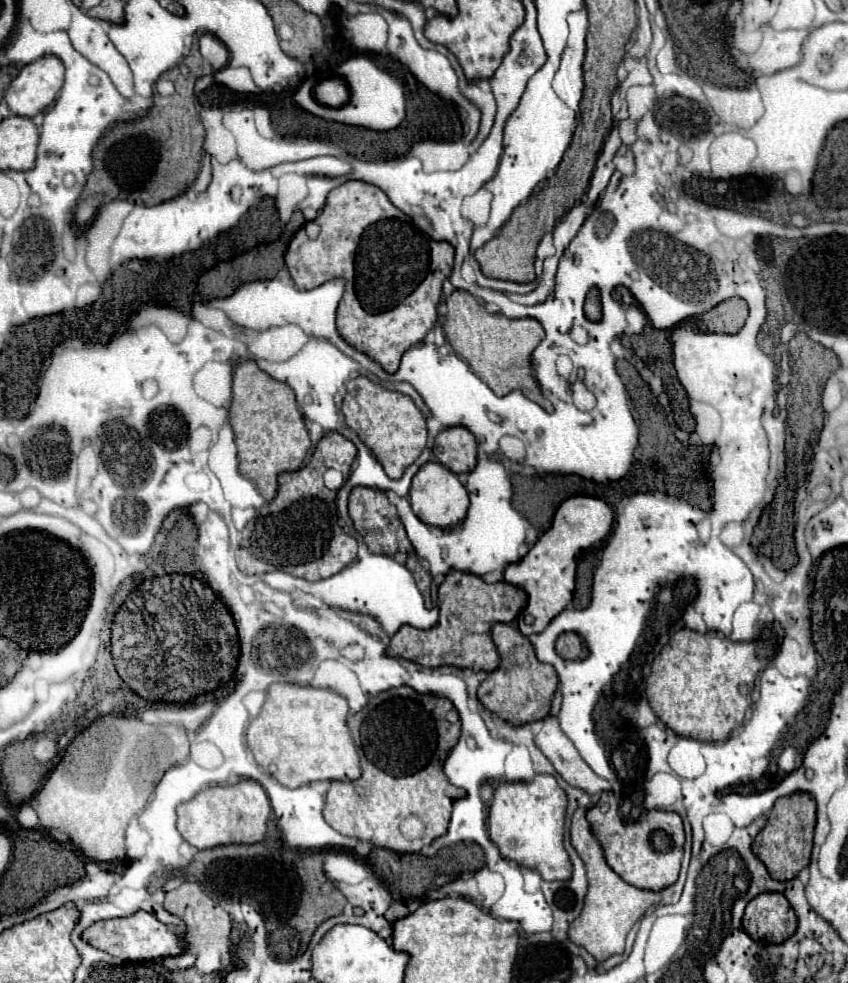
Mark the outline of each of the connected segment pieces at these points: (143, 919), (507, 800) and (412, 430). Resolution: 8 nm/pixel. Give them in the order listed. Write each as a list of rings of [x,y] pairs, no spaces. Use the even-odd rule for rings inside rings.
[[[137,911],[129,917],[121,919],[109,919],[109,921],[97,921],[91,927],[83,931],[83,941],[111,953],[113,957],[119,957],[123,961],[151,961],[151,959],[165,959],[175,957],[185,951],[185,933],[173,931],[171,925],[161,923],[147,911]]]
[[[535,775],[531,783],[501,783],[489,809],[489,837],[505,859],[537,869],[545,881],[571,877],[573,865],[563,847],[567,795],[553,775]]]
[[[359,375],[347,383],[347,397],[343,399],[343,415],[347,425],[359,439],[377,455],[385,473],[399,479],[403,471],[421,455],[427,443],[427,423],[409,395],[389,391],[367,377]]]

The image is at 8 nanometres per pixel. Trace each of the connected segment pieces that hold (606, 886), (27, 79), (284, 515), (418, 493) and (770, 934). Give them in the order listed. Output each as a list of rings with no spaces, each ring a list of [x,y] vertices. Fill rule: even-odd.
[[[579,807],[573,813],[571,819],[571,845],[583,859],[587,867],[587,879],[589,879],[589,891],[585,897],[585,907],[581,915],[571,923],[569,927],[569,939],[575,945],[585,947],[597,961],[605,961],[611,955],[619,955],[625,949],[625,937],[629,929],[645,915],[649,905],[657,905],[661,901],[661,893],[655,891],[643,891],[629,883],[625,883],[603,859],[603,851],[599,843],[595,841],[589,821],[587,821],[587,809]]]
[[[53,55],[25,65],[5,91],[9,109],[21,117],[35,117],[47,109],[63,85],[63,71],[63,63]]]
[[[329,431],[317,443],[315,453],[305,467],[281,473],[277,497],[271,503],[263,505],[243,529],[243,533],[249,533],[249,555],[255,555],[259,561],[267,563],[267,567],[283,569],[307,581],[331,577],[349,563],[353,563],[357,559],[357,541],[347,535],[337,523],[335,497],[333,493],[323,489],[323,471],[329,467],[339,471],[351,471],[355,455],[357,449],[349,439],[345,439],[337,431]]]
[[[427,461],[425,465],[419,467],[417,475],[411,481],[411,491],[409,491],[409,503],[413,513],[427,525],[435,527],[451,527],[457,525],[465,519],[467,507],[469,507],[469,497],[461,481],[457,479],[455,473],[451,473],[445,465],[437,461]]]
[[[761,893],[747,905],[743,929],[755,941],[783,943],[797,931],[797,917],[785,895]]]

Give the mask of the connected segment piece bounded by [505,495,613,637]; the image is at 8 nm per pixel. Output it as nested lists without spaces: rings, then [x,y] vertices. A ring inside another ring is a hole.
[[[575,495],[565,499],[561,505],[553,517],[553,525],[539,537],[529,553],[521,561],[511,563],[505,569],[505,581],[525,589],[529,597],[527,607],[517,617],[517,627],[527,637],[533,633],[541,633],[549,625],[549,621],[565,609],[565,605],[573,597],[575,569],[581,551],[601,541],[609,533],[613,523],[611,507],[597,497]]]

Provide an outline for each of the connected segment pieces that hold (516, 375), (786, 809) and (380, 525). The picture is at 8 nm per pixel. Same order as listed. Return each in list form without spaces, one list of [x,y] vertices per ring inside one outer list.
[[[453,291],[447,297],[447,319],[445,319],[445,335],[451,347],[459,357],[463,357],[473,373],[483,379],[489,387],[493,387],[495,395],[503,397],[515,389],[527,395],[527,399],[541,405],[547,413],[553,411],[551,403],[543,397],[537,379],[531,373],[531,353],[545,337],[545,331],[539,321],[525,319],[509,319],[505,315],[493,315],[485,311],[485,307],[467,291]]]
[[[803,791],[781,797],[775,801],[775,807],[769,815],[767,825],[755,837],[753,853],[765,863],[773,879],[779,879],[779,881],[793,879],[803,867],[809,865],[813,829],[815,829],[815,799]]]
[[[355,487],[349,495],[349,517],[371,553],[387,555],[387,557],[397,559],[401,565],[407,565],[409,555],[411,555],[411,543],[405,535],[405,529],[401,525],[395,505],[389,503],[383,491],[371,489],[371,487]]]

